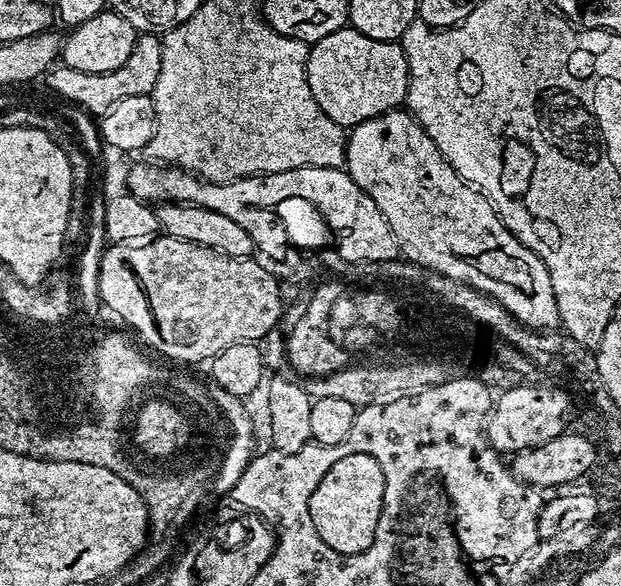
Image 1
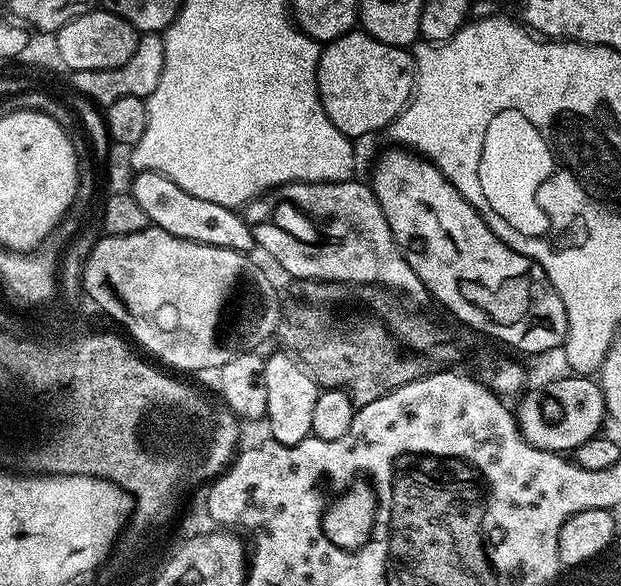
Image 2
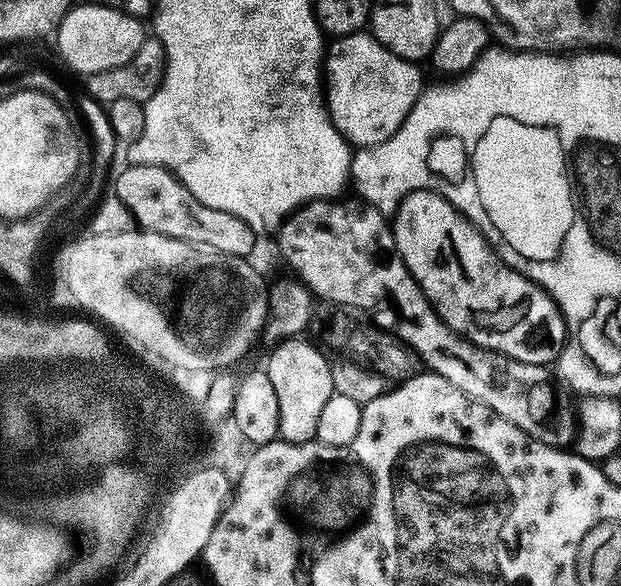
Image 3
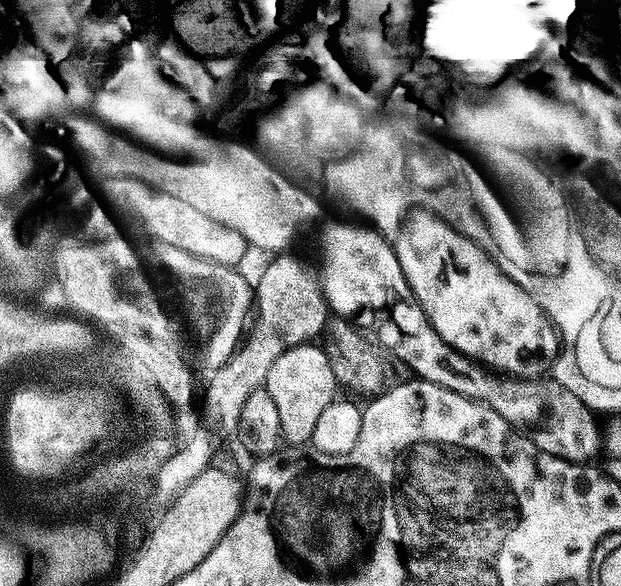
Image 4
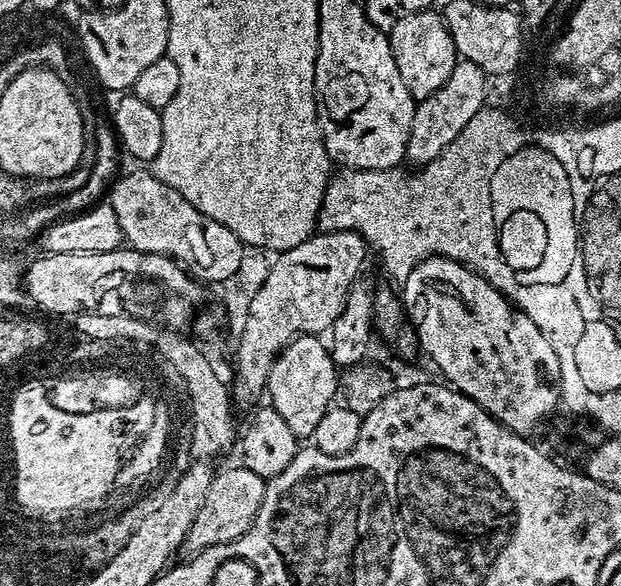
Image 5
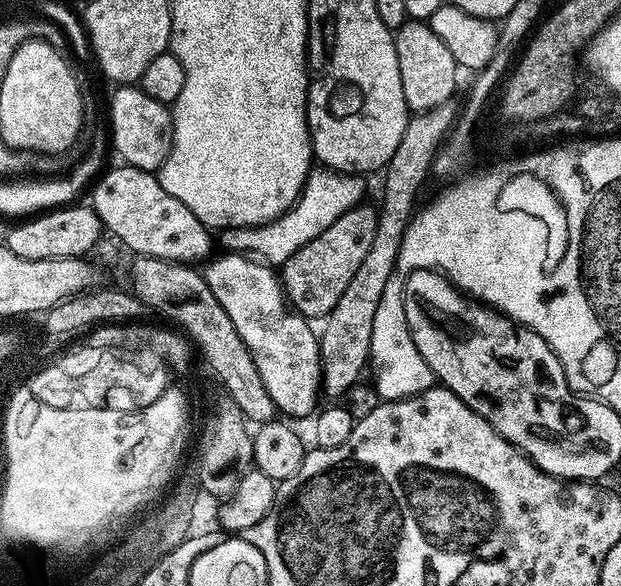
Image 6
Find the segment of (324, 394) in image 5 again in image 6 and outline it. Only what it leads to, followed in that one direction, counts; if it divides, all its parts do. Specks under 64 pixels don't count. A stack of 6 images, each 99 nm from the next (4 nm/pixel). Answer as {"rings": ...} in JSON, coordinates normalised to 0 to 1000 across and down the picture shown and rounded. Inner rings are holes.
{"rings":[[[351,437],[327,452],[330,480],[401,592],[422,655],[446,701],[477,713],[499,710],[510,698],[509,683],[517,667],[519,621],[510,565],[502,563],[504,555],[490,539],[464,524],[452,476],[440,456],[404,437]]]}

